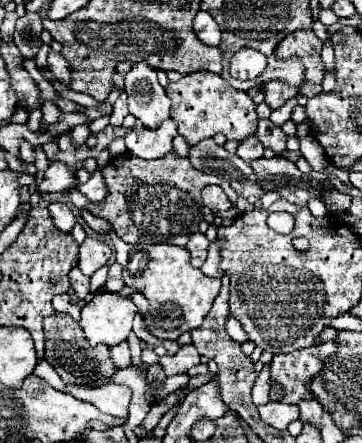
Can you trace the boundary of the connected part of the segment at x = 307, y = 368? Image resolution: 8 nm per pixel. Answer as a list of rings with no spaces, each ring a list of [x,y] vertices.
[[[328,341],[324,345],[298,349],[288,355],[274,355],[272,359],[272,379],[282,383],[286,403],[298,403],[300,399],[310,399],[308,381],[322,369],[324,359],[336,351],[336,343]]]

